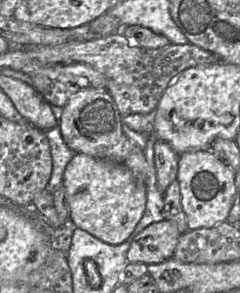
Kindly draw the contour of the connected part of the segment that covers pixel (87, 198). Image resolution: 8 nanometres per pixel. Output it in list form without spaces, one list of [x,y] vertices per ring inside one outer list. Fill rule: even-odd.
[[[75,154],[64,171],[62,183],[66,190],[69,218],[77,228],[107,244],[125,242],[144,214],[146,185],[122,164]]]

